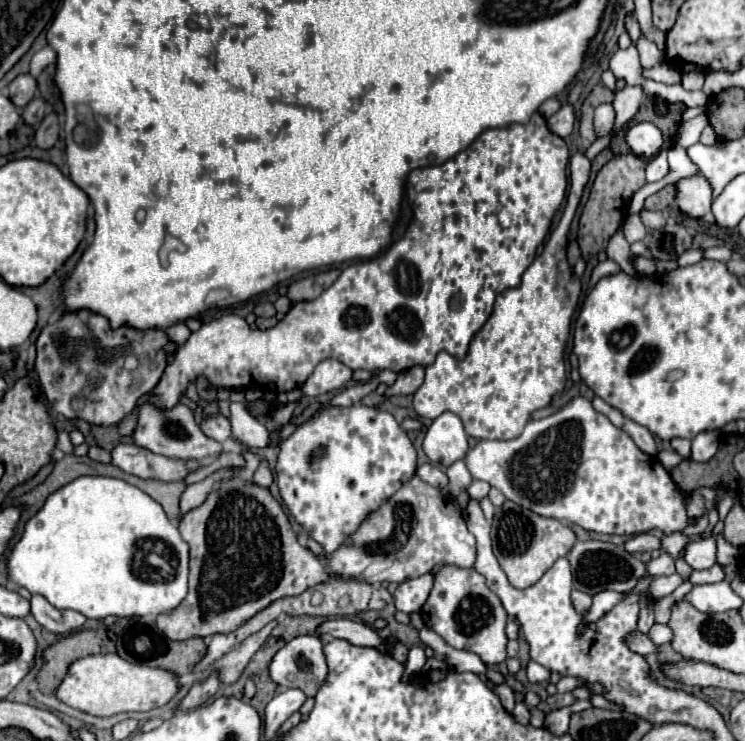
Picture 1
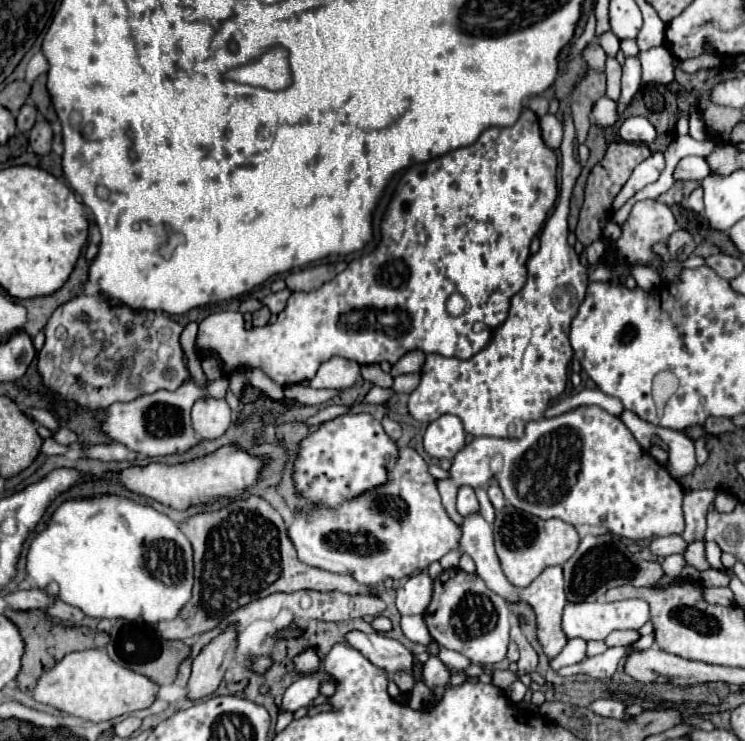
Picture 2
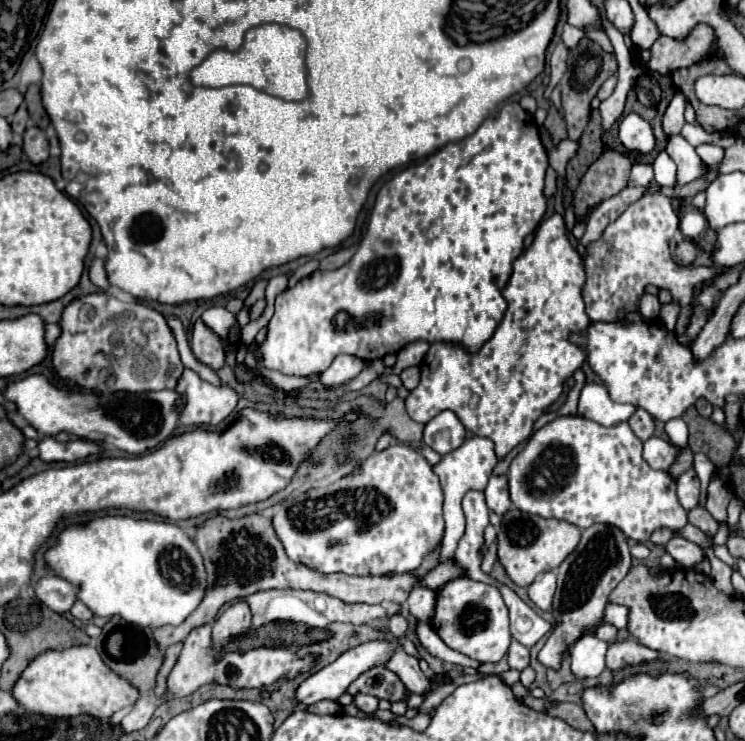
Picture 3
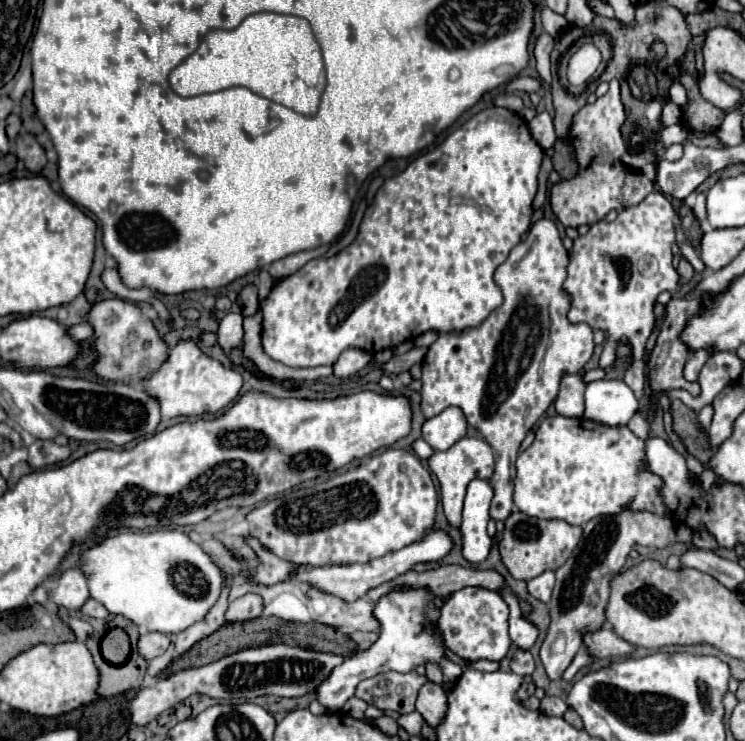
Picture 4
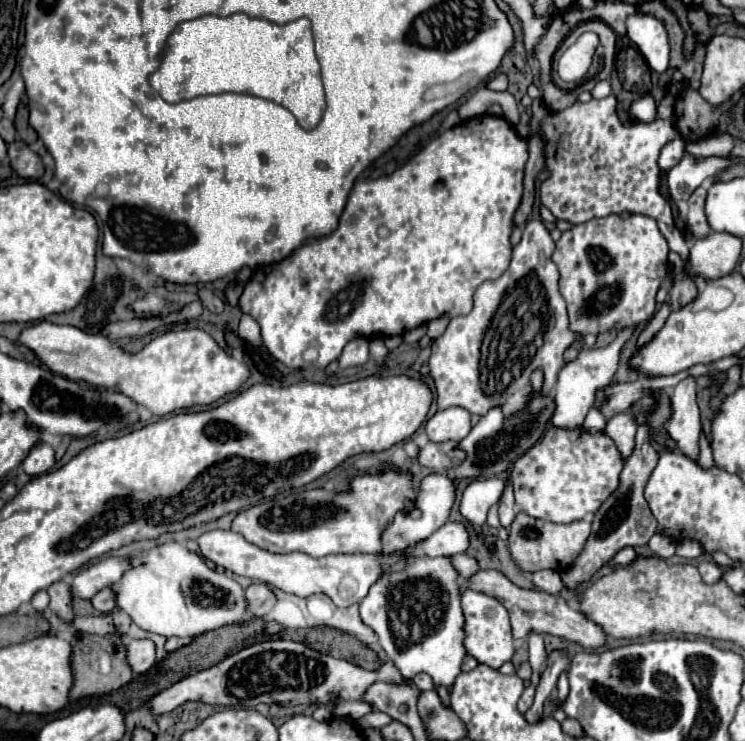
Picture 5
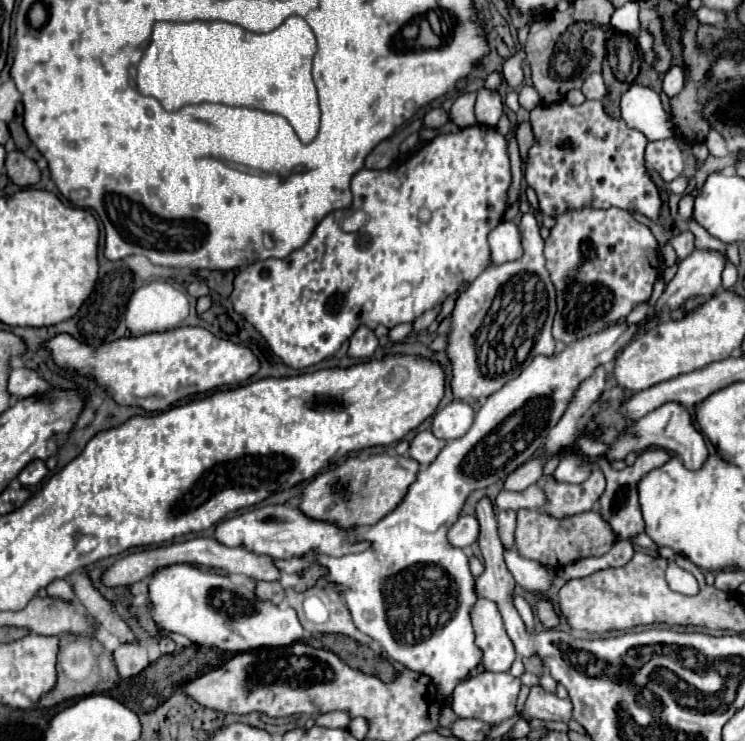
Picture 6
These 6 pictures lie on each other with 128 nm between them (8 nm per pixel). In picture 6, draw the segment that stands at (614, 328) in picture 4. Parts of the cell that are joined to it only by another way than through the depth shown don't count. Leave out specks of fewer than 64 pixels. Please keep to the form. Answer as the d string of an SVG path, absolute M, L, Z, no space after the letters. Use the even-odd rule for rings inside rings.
M580 208L580 210L566 210L564 214L556 216L556 224L550 228L550 236L546 238L544 248L546 268L550 272L550 280L556 288L556 316L552 334L556 342L570 344L592 332L600 332L608 324L624 320L630 310L650 298L652 284L660 274L662 258L660 258L660 244L656 242L654 234L636 218L622 208Z

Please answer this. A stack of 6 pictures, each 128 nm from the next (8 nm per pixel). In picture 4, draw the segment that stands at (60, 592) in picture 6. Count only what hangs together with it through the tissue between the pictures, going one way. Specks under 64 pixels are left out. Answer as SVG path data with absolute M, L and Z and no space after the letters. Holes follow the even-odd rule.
M60 608L60 610L58 610L58 614L60 614L60 618L70 626L70 630L72 630L72 632L74 632L74 636L76 636L76 640L86 642L86 638L92 634L92 626L90 626L88 622L80 620L80 618L70 616L70 612L68 612L66 608Z

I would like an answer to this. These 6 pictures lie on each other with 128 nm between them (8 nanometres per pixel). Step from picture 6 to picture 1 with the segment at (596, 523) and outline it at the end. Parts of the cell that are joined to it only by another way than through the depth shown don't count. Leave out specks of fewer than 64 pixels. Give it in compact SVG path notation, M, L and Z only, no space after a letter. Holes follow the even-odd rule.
M506 500L496 508L492 522L492 548L514 588L528 588L542 578L542 574L562 556L566 556L576 544L576 534L560 520L542 518L530 510L520 508Z

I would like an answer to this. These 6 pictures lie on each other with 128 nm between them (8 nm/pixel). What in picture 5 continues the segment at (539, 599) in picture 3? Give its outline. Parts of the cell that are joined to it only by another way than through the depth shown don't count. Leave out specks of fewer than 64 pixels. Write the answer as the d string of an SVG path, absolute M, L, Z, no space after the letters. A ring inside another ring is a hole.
M538 570L530 576L530 580L536 588L540 588L548 594L558 594L564 586L564 582L560 578L560 572L556 572L556 570Z

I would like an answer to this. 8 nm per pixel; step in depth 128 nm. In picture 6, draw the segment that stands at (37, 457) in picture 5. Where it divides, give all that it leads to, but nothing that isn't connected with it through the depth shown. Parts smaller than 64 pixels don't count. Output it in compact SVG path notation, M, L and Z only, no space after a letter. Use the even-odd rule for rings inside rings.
M34 460L34 462L30 462L30 464L18 474L18 482L20 482L22 486L36 486L46 474L48 474L46 464L44 464L42 460Z

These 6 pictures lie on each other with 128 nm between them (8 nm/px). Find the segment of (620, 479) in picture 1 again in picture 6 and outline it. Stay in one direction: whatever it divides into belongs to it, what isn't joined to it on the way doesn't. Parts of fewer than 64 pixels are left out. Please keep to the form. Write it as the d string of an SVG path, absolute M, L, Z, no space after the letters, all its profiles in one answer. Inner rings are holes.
M424 430L412 438L408 454L410 458L418 460L422 466L428 466L432 464L432 460L436 460L440 450L442 450L442 440L436 438L430 430ZM556 456L552 458L552 464L544 468L544 476L538 480L538 486L548 498L548 514L574 516L592 510L600 494L604 492L604 474L592 472L592 476L584 484L556 484L556 480L552 480L552 468L556 468Z

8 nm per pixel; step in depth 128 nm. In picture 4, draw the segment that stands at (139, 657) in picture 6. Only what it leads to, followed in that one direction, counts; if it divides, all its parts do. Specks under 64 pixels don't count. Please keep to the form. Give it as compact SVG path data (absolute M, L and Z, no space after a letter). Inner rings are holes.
M148 632L138 638L138 654L144 660L152 660L152 658L164 654L168 644L170 644L170 636L160 634L160 632Z

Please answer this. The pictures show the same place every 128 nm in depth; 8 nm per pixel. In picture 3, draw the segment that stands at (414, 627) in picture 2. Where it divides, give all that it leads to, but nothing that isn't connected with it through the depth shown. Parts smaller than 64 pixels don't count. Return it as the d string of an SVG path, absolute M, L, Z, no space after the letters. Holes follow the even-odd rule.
M418 622L418 636L420 636L420 642L424 644L424 648L436 656L436 658L442 658L446 662L452 662L452 664L460 664L460 666L470 666L470 668L478 668L480 662L478 660L472 660L456 650L450 650L442 640L440 636L434 632L432 626L424 624L424 622Z

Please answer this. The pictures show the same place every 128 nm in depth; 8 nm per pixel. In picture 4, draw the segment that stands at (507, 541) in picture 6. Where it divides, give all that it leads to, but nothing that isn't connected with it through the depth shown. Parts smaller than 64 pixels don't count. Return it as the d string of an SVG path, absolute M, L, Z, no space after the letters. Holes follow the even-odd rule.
M538 220L530 226L528 230L528 238L524 242L520 242L508 256L508 260L496 270L496 284L502 288L502 294L504 294L504 302L502 306L498 306L496 310L490 312L490 316L476 328L464 328L460 332L446 332L446 334L440 334L438 340L430 346L424 362L422 362L422 412L426 418L432 418L436 414L440 414L444 408L448 406L458 406L462 408L462 412L466 414L466 420L470 426L474 426L476 430L480 430L486 438L486 442L498 450L498 462L496 462L496 468L494 468L494 474L492 474L492 486L494 486L494 498L492 498L492 508L490 508L490 516L494 520L506 520L512 512L512 492L514 492L514 476L516 476L516 468L514 468L514 460L518 456L518 448L520 448L520 442L524 440L524 436L528 434L528 430L536 424L536 420L546 412L546 408L552 404L552 400L556 398L556 392L558 392L558 382L560 382L560 376L562 372L576 372L576 368L584 368L584 364L590 360L592 356L592 350L594 350L594 340L592 340L592 328L588 328L588 324L570 324L568 318L566 318L566 312L568 312L568 304L570 304L570 298L568 294L562 290L562 282L566 280L566 264L568 264L568 252L566 248L562 246L562 238L558 234L558 228L552 220Z

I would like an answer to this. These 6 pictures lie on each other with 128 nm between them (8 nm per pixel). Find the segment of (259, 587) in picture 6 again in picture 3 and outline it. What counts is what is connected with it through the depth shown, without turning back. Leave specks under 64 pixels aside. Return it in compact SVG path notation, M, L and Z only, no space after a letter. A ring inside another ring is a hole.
M246 600L232 604L220 618L214 620L212 644L224 644L228 636L236 636L236 632L246 632L250 628L252 614Z

